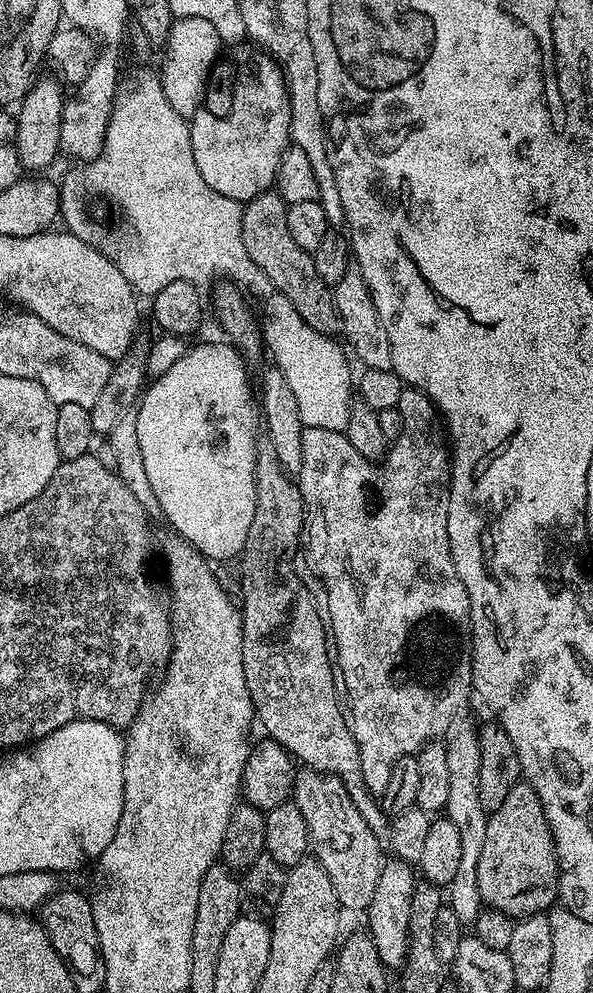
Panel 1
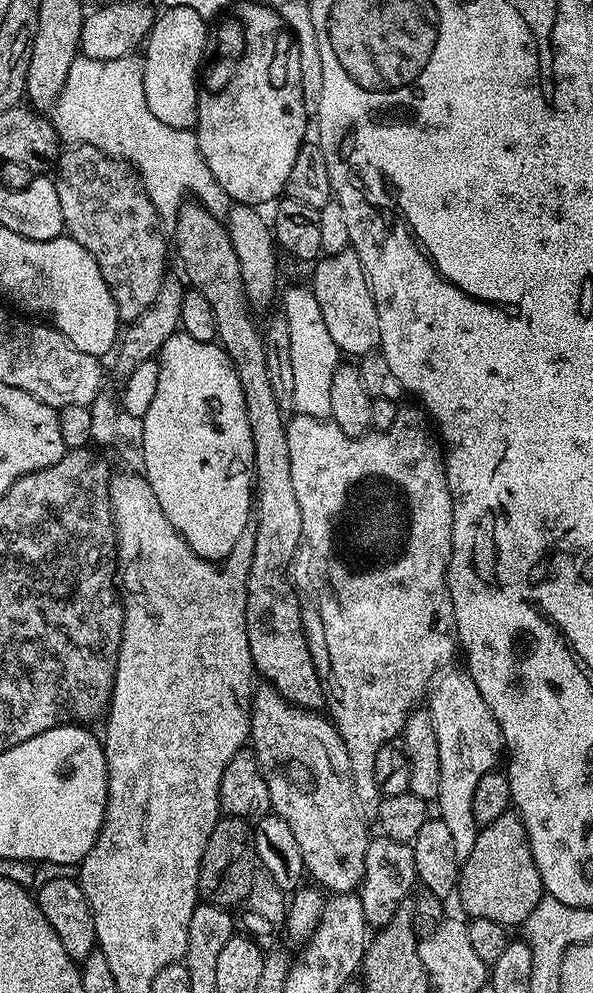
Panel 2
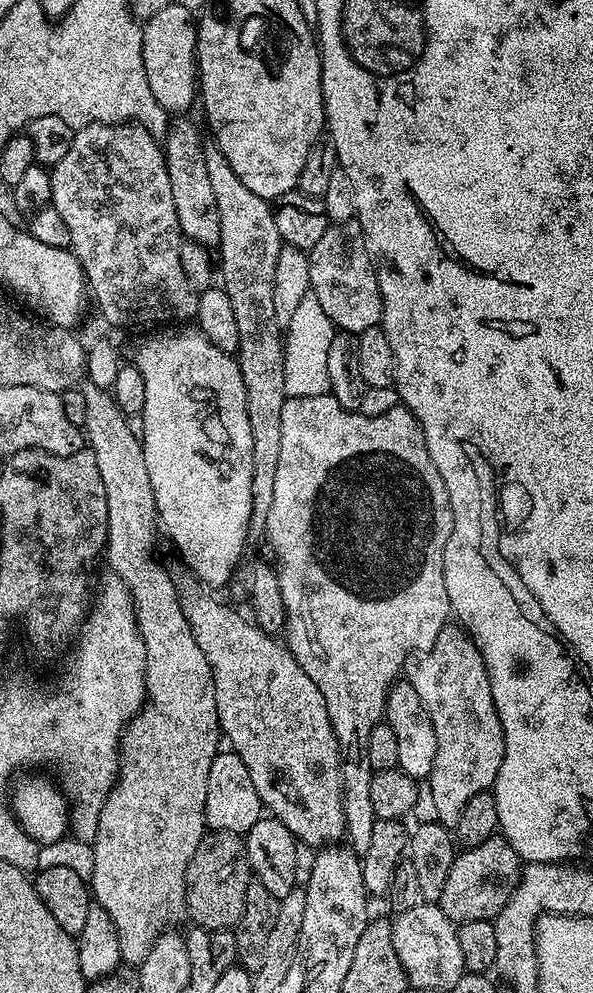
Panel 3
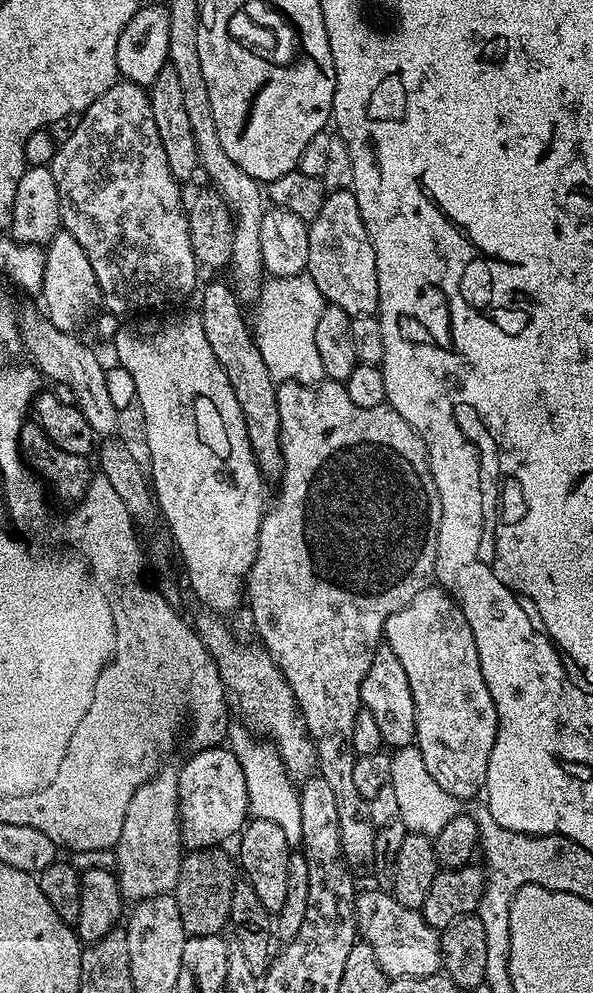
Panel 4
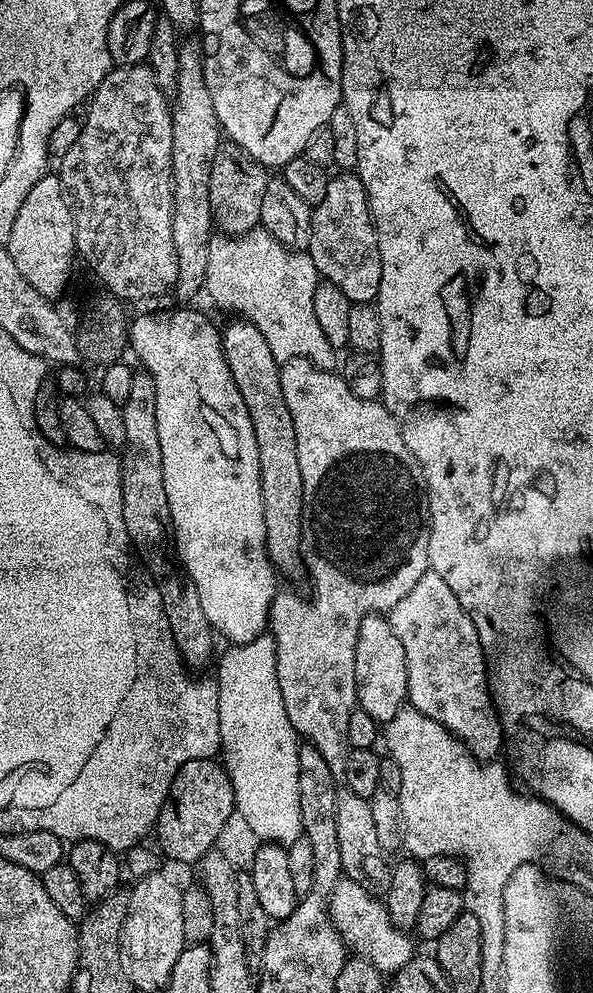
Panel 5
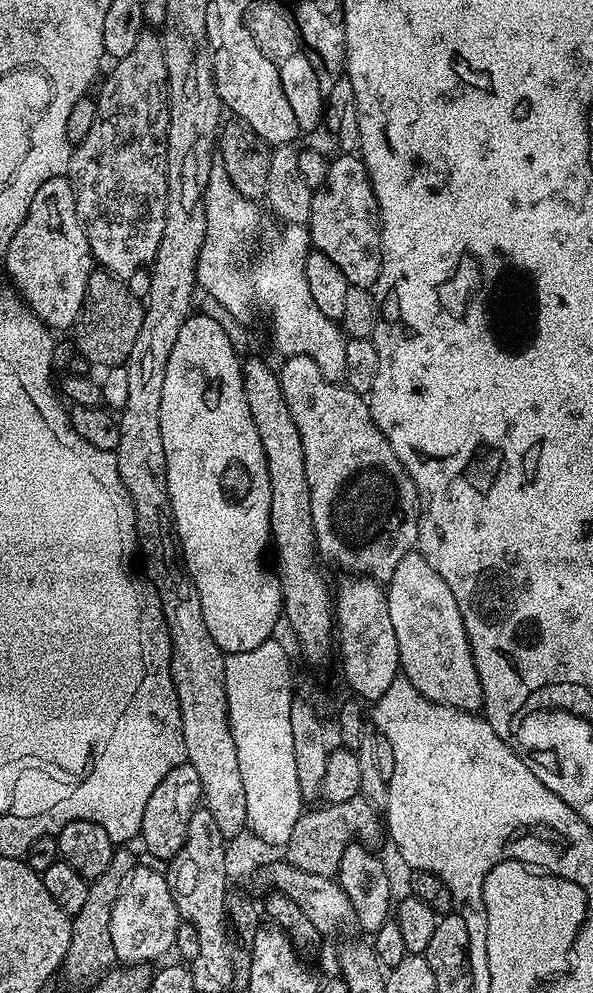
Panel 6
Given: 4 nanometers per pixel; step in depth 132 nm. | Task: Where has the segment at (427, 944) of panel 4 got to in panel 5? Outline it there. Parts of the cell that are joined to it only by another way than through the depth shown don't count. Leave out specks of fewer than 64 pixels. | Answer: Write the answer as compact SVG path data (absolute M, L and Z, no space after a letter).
M347 878L337 879L332 893L328 896L328 916L340 933L340 941L344 943L345 949L353 957L373 964L382 974L395 974L412 961L413 937L405 929L395 928L383 903L362 890L358 882Z

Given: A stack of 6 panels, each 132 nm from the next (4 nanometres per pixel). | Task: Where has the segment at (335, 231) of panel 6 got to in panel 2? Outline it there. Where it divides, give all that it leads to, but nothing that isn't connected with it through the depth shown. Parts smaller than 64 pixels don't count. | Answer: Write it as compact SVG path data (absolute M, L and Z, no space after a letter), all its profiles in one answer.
M349 250L329 256L321 255L315 261L314 267L316 269L312 272L310 287L314 298L318 298L322 319L326 322L326 331L330 338L334 338L334 346L338 346L341 353L348 358L375 353L380 342L378 314L358 254Z

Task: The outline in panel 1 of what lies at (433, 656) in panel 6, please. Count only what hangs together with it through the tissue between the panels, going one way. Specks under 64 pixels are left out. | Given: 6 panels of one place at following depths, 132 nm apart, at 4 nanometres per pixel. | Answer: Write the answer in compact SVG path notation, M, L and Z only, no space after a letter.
M457 727L446 740L446 763L450 773L446 819L454 822L454 826L458 826L458 839L462 841L462 858L458 862L458 871L454 873L454 882L446 885L446 904L454 910L454 914L458 914L461 925L472 926L475 925L482 907L478 894L478 854L482 854L482 845L486 842L486 826L490 813L484 809L481 800L478 799L480 751L477 729L459 728Z

